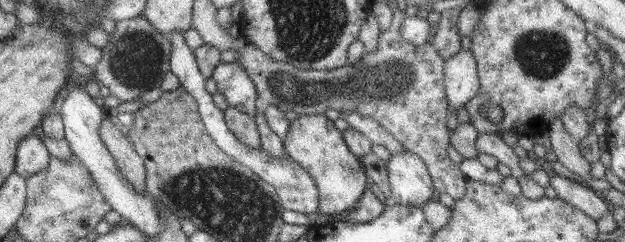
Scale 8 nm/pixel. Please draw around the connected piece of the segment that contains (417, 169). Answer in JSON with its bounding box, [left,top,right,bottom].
[386,148,433,206]

